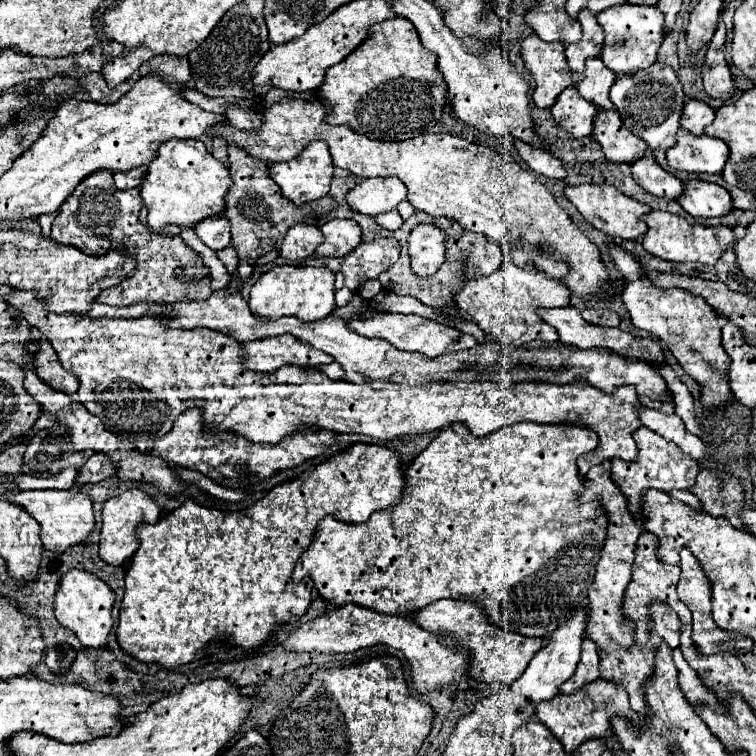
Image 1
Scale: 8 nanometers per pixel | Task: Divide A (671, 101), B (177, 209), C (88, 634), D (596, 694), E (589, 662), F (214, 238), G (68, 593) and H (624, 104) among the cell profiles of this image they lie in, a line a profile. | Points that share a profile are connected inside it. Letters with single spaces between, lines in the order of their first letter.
A H
B
C G
D
E
F

